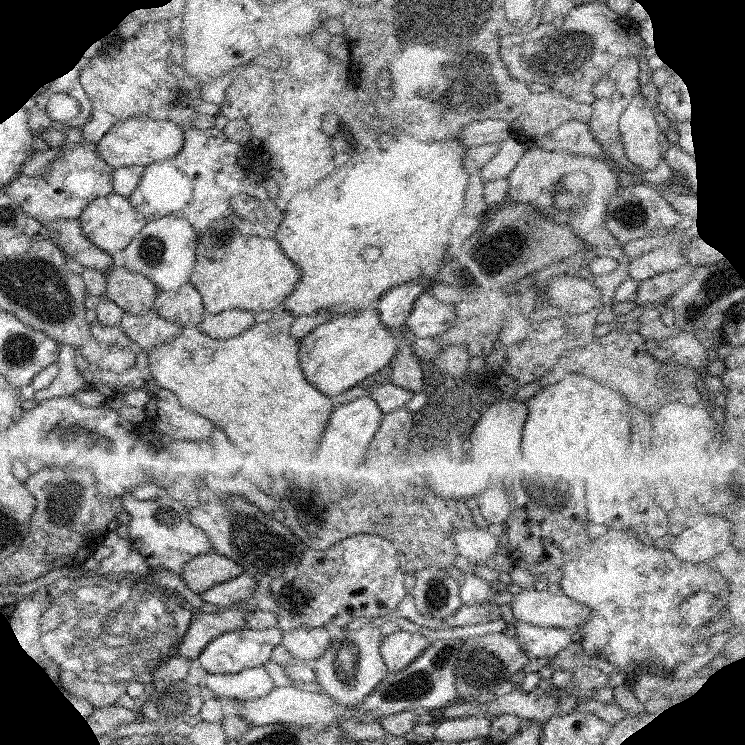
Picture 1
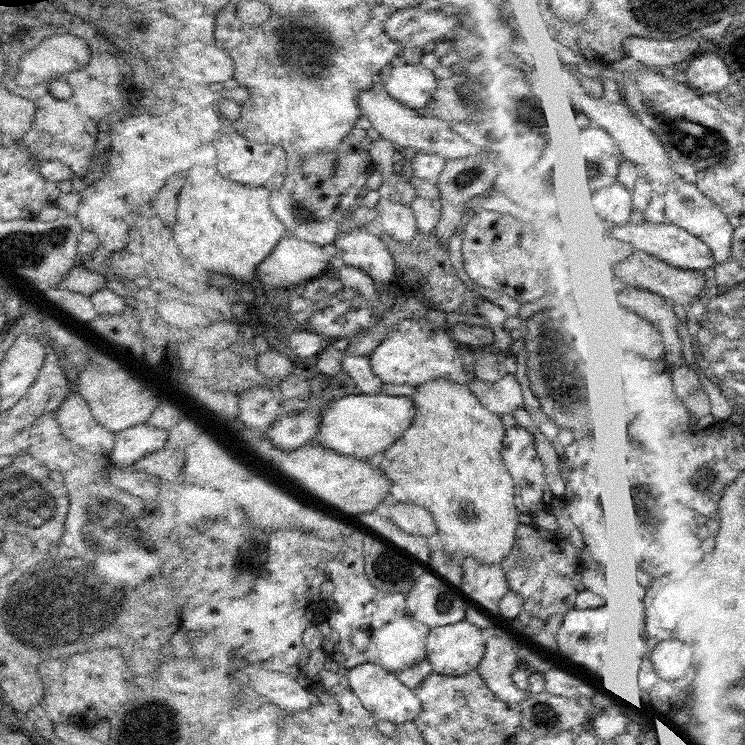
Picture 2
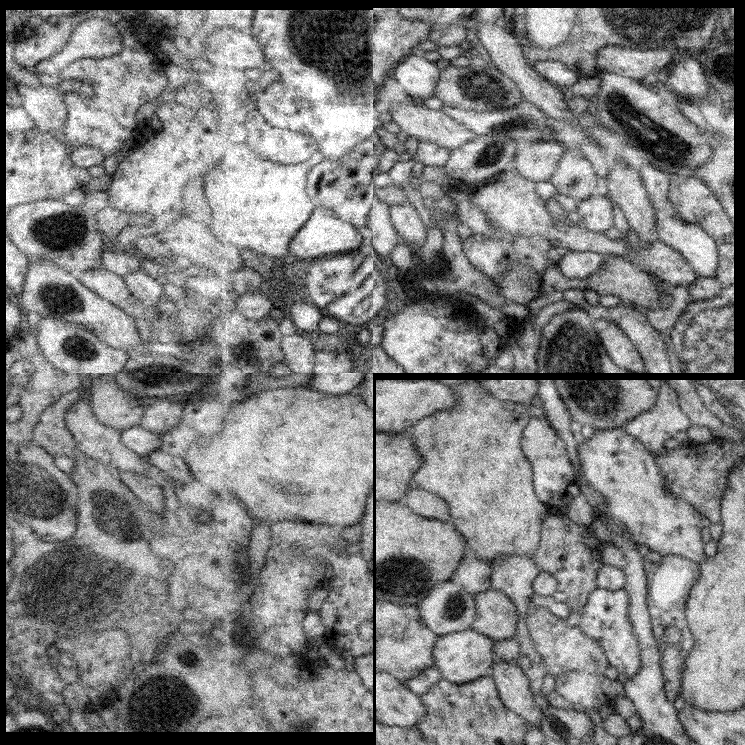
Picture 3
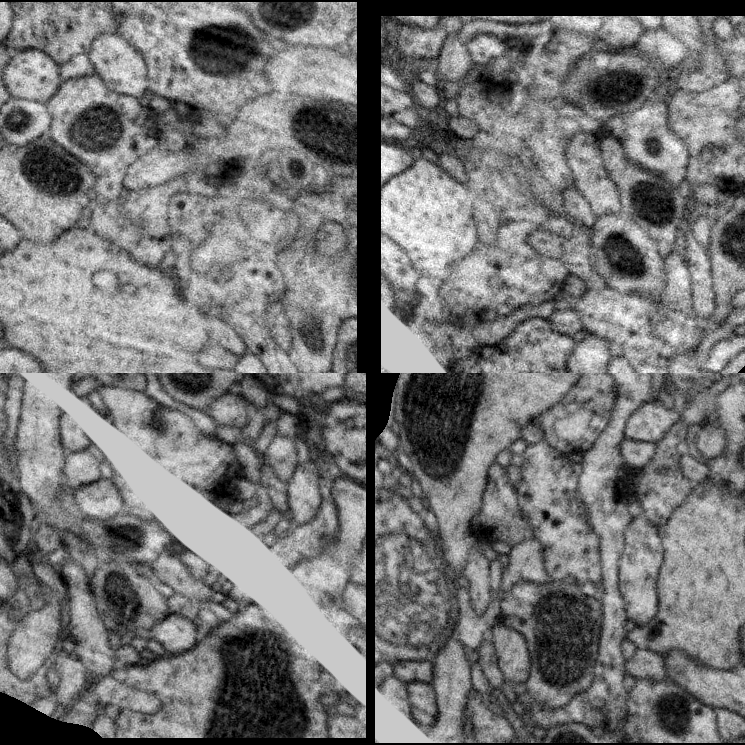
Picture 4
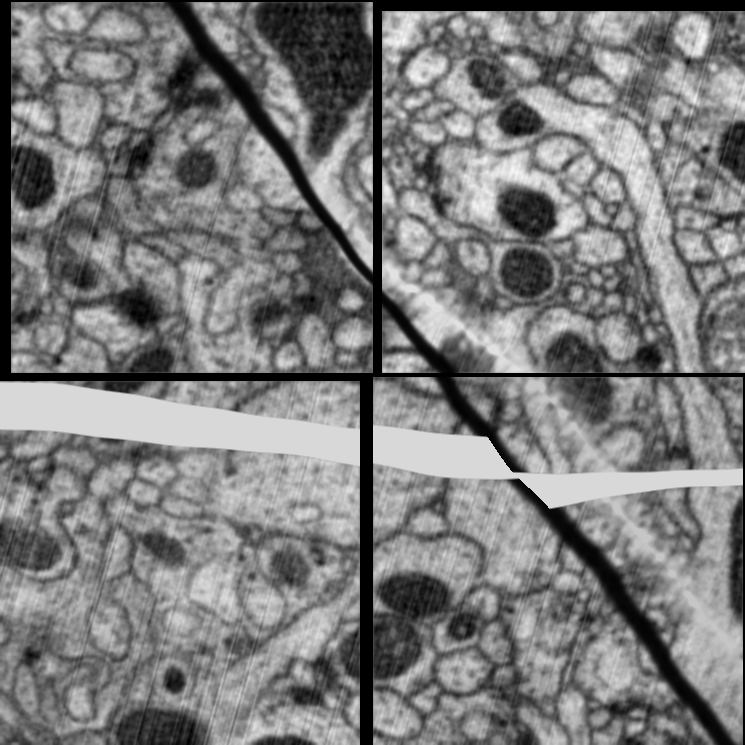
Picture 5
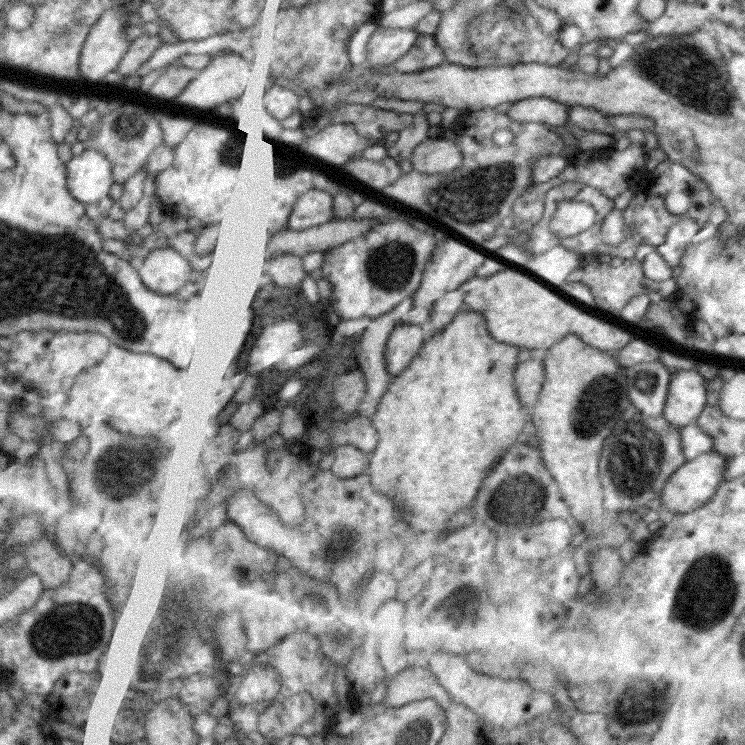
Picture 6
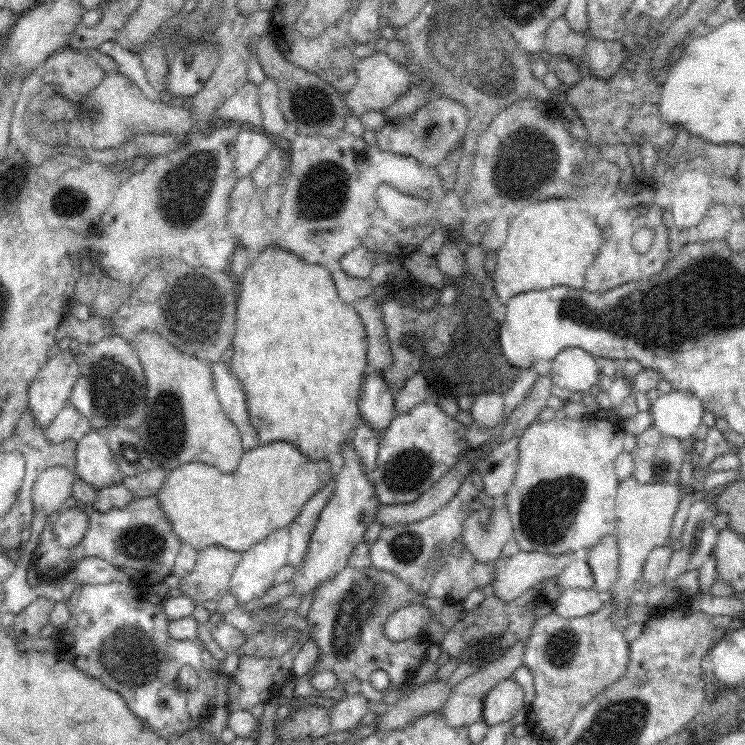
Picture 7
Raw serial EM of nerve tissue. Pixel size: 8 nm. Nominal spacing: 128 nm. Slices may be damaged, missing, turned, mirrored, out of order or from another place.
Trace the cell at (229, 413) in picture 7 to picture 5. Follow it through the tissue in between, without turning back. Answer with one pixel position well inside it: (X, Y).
(426, 524)

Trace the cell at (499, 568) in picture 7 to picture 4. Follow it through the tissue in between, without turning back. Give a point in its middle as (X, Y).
(492, 732)

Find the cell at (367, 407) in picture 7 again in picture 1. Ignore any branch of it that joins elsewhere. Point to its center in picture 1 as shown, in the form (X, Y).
(392, 309)

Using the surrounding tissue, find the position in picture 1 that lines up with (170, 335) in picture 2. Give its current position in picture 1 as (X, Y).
(549, 312)

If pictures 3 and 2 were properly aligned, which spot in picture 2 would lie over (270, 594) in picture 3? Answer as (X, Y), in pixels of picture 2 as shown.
(270, 602)

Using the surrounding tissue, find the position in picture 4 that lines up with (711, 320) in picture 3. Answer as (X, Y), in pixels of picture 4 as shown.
(416, 642)

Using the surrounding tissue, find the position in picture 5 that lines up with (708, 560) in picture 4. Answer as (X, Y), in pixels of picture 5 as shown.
(512, 512)

